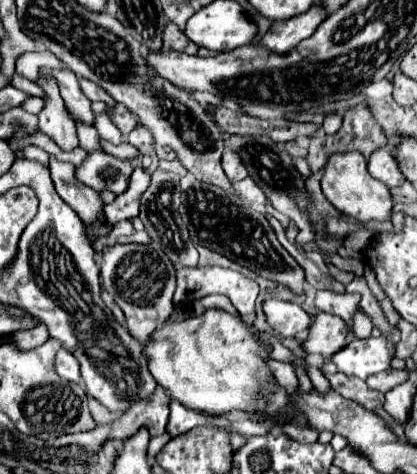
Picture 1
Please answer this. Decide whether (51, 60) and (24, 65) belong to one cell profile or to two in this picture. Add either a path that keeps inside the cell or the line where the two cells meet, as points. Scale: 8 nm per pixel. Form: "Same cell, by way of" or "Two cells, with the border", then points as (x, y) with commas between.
Same cell, by way of (37, 59)

